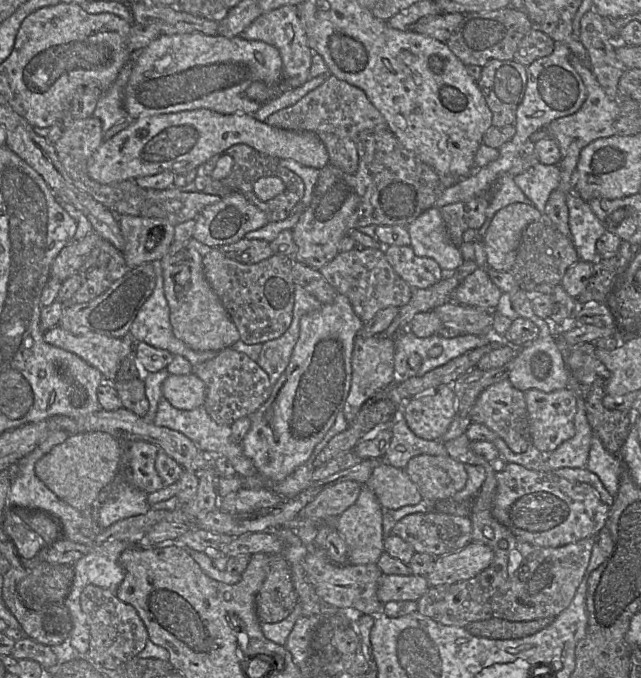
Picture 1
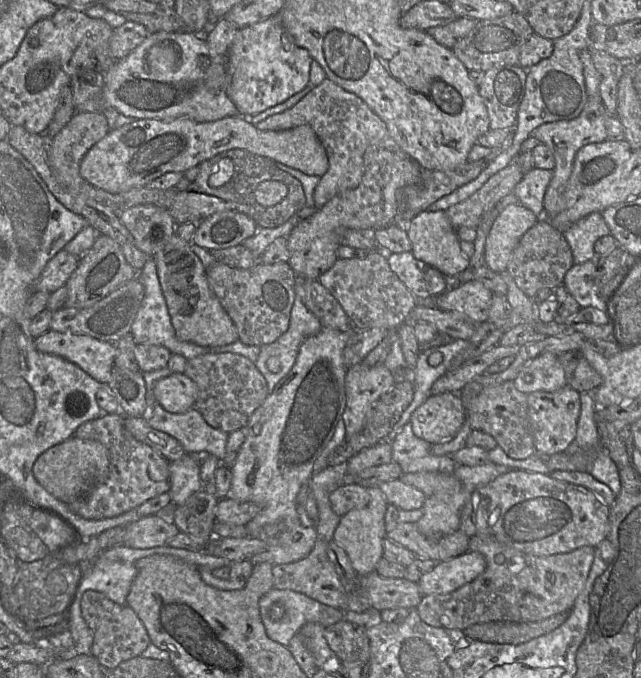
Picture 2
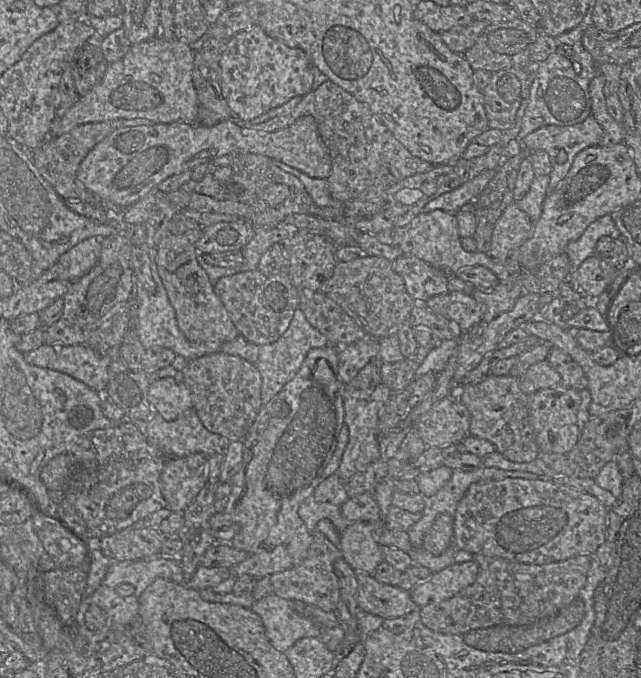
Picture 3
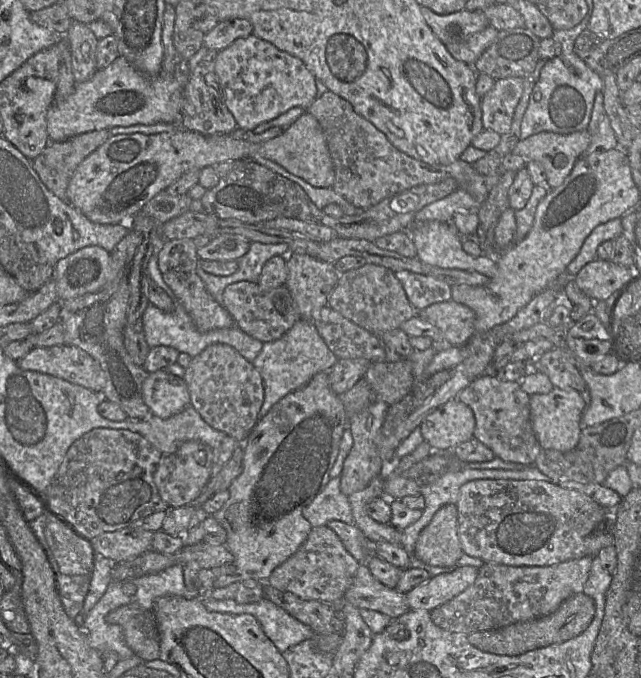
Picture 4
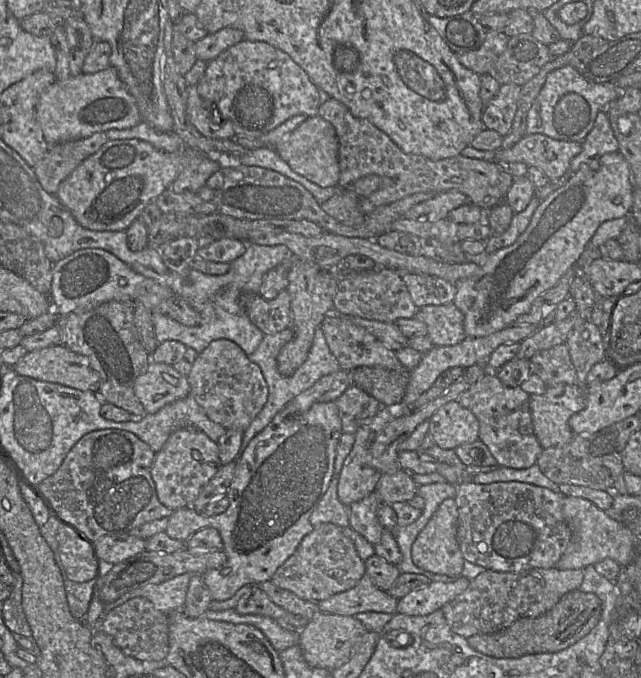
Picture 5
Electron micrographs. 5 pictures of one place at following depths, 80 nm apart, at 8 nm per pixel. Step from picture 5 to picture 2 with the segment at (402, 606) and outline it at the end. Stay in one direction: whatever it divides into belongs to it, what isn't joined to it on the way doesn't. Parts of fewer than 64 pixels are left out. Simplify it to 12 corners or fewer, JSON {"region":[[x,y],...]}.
{"region":[[468,550],[435,563],[417,583],[423,596],[473,581],[485,557]]}

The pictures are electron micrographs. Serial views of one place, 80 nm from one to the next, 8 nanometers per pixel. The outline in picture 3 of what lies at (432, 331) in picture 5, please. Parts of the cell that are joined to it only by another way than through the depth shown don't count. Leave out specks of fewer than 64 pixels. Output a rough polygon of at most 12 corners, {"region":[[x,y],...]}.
{"region":[[448,292],[426,307],[457,323],[463,333],[483,321],[471,295]]}

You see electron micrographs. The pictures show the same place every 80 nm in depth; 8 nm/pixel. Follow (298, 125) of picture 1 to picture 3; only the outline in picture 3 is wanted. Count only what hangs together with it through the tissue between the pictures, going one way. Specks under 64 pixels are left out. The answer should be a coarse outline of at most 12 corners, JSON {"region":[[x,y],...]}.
{"region":[[327,80],[288,114],[311,116],[331,158],[333,199],[357,199],[432,169],[363,103]]}

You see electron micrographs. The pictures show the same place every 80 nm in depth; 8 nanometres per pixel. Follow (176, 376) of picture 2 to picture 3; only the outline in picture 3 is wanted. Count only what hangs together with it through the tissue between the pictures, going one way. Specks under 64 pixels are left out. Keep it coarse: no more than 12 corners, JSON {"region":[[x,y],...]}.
{"region":[[181,373],[152,379],[148,400],[165,420],[193,408]]}

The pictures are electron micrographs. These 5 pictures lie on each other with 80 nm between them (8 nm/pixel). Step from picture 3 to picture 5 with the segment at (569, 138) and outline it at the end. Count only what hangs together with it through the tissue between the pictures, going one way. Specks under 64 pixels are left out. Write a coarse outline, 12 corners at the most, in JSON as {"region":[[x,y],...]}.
{"region":[[530,134],[491,154],[499,165],[522,162],[559,180],[582,143]]}

